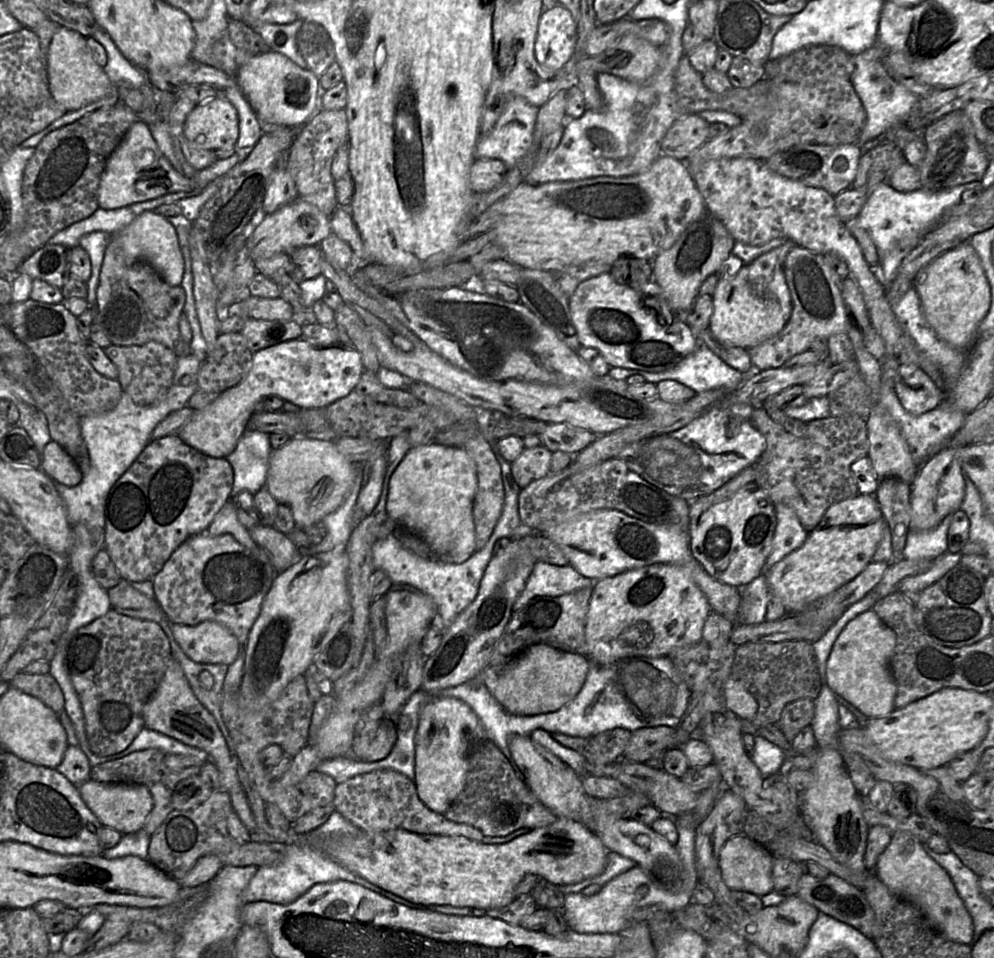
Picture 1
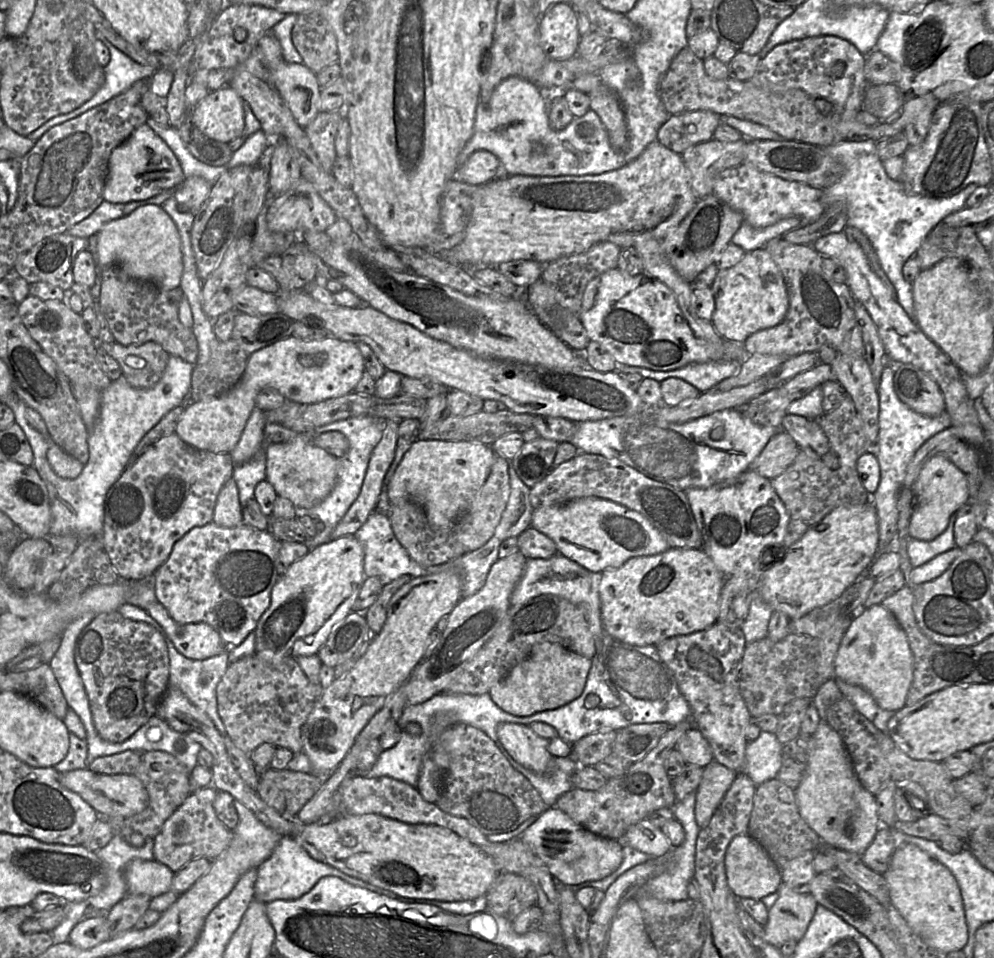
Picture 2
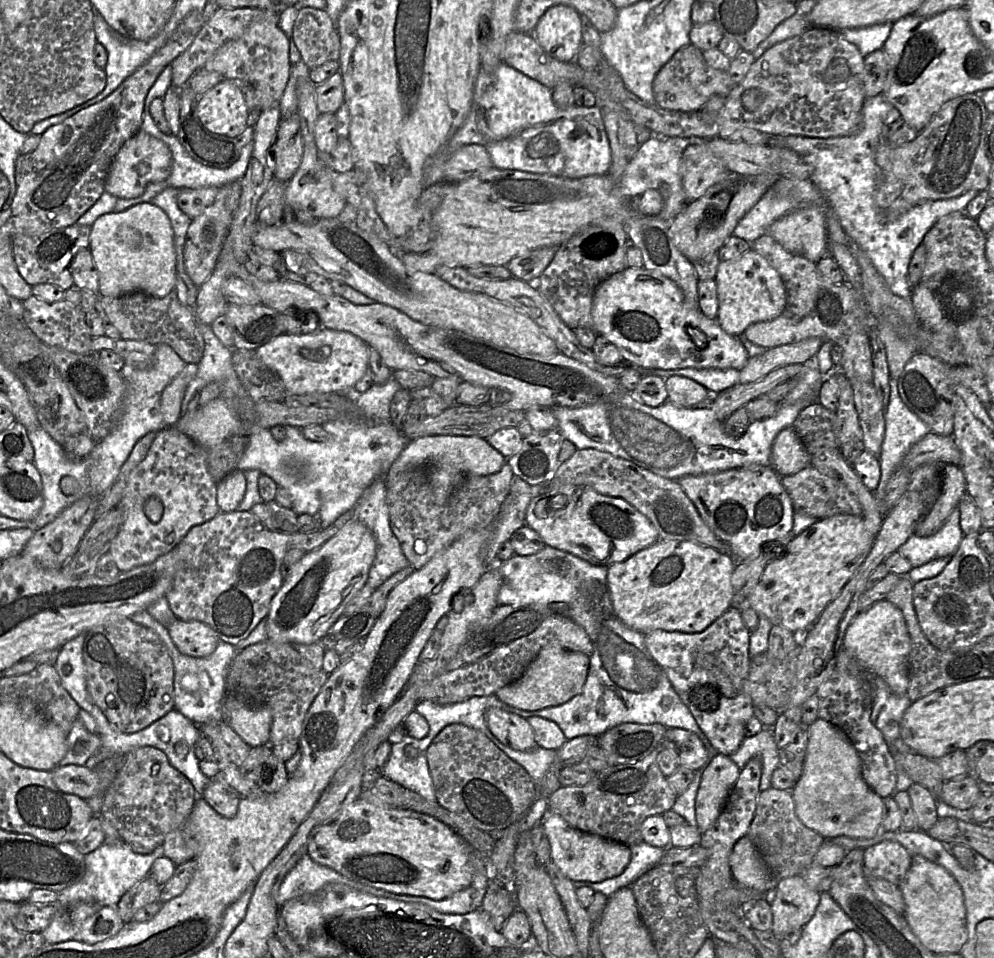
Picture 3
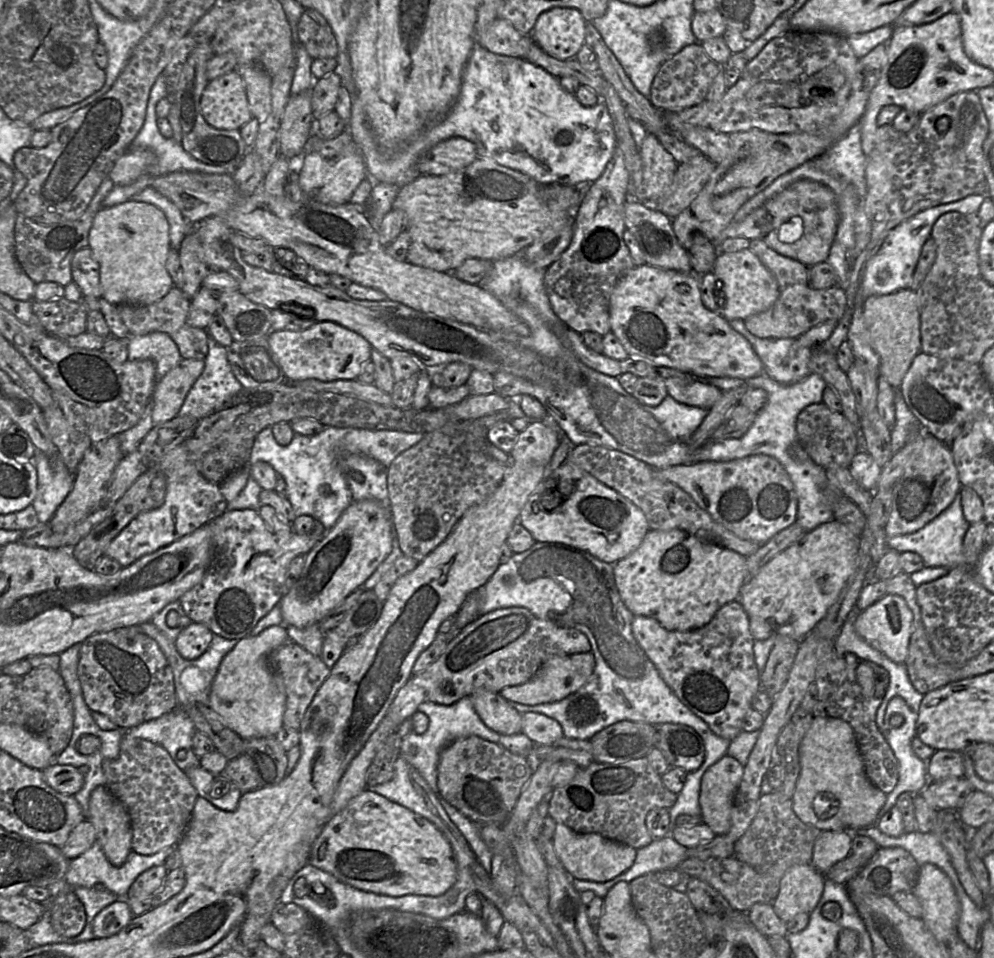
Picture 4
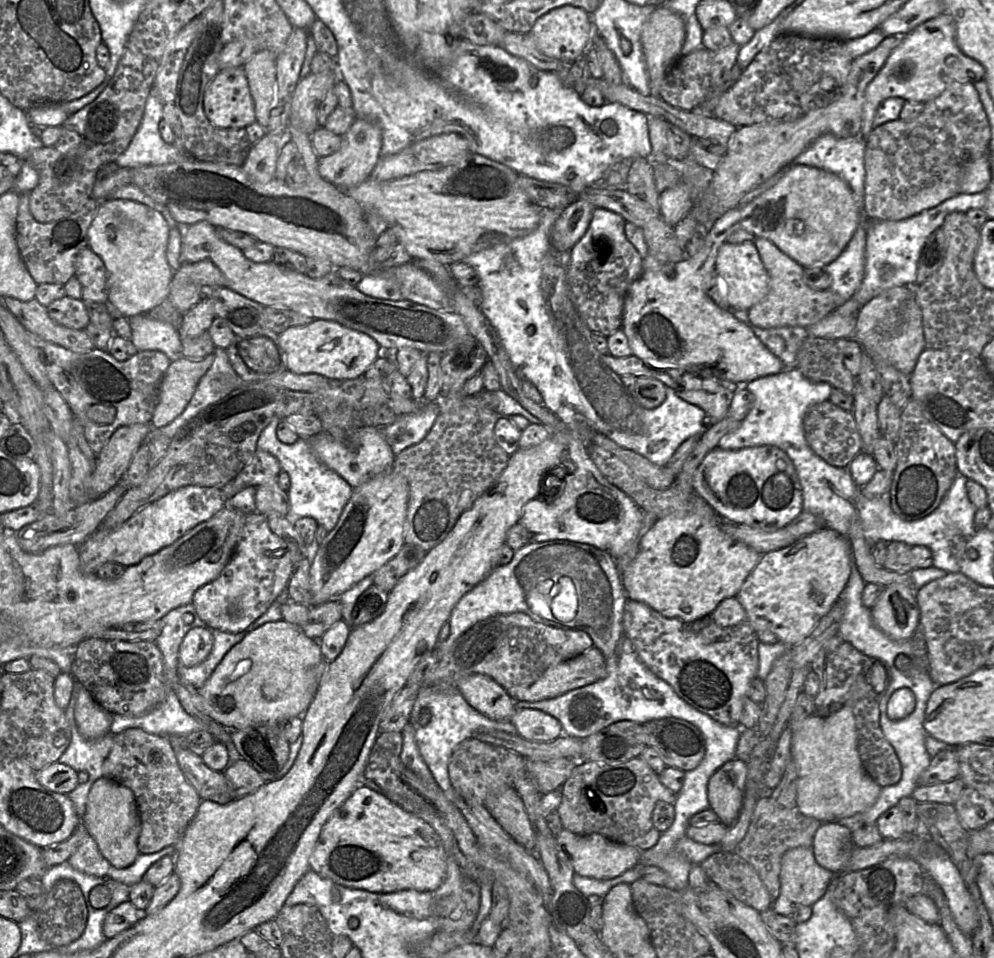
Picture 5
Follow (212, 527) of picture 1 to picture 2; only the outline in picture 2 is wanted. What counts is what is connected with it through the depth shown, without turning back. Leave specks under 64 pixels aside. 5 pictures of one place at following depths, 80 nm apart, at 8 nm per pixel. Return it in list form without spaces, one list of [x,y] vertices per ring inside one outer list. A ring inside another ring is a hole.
[[[233,478],[226,482],[218,494],[212,522],[226,528],[243,524],[238,487]]]

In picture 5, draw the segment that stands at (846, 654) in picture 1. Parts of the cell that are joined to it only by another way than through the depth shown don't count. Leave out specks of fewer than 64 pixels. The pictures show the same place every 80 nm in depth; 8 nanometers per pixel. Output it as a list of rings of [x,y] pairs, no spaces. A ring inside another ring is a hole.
[[[905,584],[887,586],[871,608],[876,626],[895,639],[911,638],[919,627],[916,591]]]

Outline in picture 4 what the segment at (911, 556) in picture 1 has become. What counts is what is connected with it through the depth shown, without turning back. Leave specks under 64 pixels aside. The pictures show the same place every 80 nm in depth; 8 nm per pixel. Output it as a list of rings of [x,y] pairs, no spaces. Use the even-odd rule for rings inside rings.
[[[958,493],[952,503],[936,518],[914,533],[892,537],[888,540],[888,547],[900,553],[911,551],[919,554],[925,567],[946,567],[951,569],[966,562],[963,539],[969,526],[970,524],[963,515],[961,497]]]

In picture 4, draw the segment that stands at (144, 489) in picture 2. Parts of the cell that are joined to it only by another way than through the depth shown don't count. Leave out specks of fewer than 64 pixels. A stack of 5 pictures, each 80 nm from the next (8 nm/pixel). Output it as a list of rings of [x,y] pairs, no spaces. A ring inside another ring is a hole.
[[[179,444],[171,448],[155,465],[158,465],[166,476],[163,504],[138,514],[110,542],[104,553],[116,560],[122,568],[174,543],[227,511],[228,503],[221,494],[219,485],[204,478],[195,464],[188,459],[184,445]]]

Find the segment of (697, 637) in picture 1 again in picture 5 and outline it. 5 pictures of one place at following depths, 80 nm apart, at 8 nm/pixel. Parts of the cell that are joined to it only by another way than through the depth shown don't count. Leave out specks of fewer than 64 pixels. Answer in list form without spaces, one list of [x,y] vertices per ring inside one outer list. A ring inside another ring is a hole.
[[[697,496],[694,508],[691,511],[675,512],[666,516],[665,518],[658,519],[651,529],[642,537],[639,553],[634,561],[621,574],[621,581],[627,598],[648,605],[653,610],[657,611],[668,619],[678,619],[683,622],[693,622],[710,614],[724,599],[736,597],[746,578],[760,562],[762,554],[727,535],[720,528],[718,524],[718,517],[719,515],[717,512],[704,499],[702,499],[700,496]]]

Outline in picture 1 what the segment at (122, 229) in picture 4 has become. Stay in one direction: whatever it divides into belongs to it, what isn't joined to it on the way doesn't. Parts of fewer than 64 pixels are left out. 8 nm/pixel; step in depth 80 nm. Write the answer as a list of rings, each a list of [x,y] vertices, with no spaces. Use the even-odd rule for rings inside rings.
[[[147,210],[137,215],[123,230],[112,237],[118,236],[120,246],[131,258],[151,265],[170,286],[179,286],[184,273],[184,259],[181,253],[178,236],[174,226],[166,217],[154,210]]]

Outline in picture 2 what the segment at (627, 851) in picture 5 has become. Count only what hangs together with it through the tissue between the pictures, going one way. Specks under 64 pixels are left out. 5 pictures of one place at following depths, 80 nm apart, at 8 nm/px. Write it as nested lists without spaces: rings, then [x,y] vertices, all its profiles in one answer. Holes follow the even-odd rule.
[[[548,807],[527,830],[514,839],[521,840],[545,863],[555,882],[567,886],[604,879],[619,868],[624,856],[622,842],[589,832],[556,807]]]

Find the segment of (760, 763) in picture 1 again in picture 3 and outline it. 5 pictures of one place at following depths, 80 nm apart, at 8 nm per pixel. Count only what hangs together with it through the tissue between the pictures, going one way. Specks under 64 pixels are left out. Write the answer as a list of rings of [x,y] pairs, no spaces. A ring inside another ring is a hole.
[[[763,728],[752,737],[745,737],[740,747],[729,756],[739,767],[740,771],[753,757],[759,757],[762,761],[762,773],[760,779],[760,791],[771,787],[773,771],[780,766],[779,752],[773,728]]]

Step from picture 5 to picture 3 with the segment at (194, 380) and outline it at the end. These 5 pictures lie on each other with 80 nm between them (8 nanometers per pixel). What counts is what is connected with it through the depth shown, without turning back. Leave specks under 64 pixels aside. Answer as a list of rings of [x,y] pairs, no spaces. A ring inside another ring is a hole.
[[[188,363],[183,371],[164,388],[160,408],[165,427],[174,426],[181,417],[181,405],[185,391],[197,372],[198,365]]]

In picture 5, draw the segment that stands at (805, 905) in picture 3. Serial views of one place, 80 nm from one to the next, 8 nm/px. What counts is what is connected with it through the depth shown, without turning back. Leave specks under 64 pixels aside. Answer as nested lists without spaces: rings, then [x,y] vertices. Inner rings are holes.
[[[795,847],[787,850],[780,865],[780,892],[770,908],[777,914],[791,916],[802,905],[812,906],[821,898],[829,882],[835,876],[832,871],[820,866],[815,860],[812,847]]]

